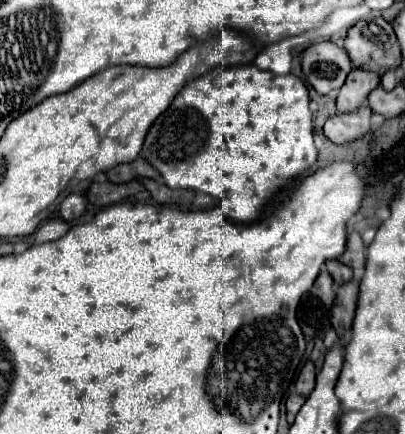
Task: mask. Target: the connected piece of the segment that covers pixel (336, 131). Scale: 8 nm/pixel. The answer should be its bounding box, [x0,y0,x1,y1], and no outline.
[324,104,372,144]

